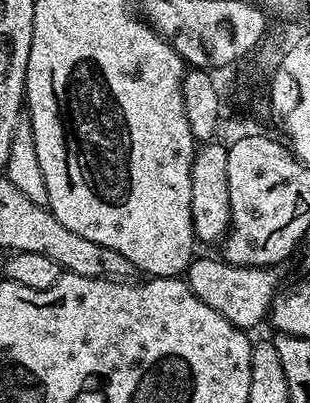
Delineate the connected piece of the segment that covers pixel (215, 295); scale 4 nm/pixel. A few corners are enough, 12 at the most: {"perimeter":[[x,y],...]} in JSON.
{"perimeter":[[192,259],[185,280],[235,327],[268,317],[280,289],[269,266]]}

